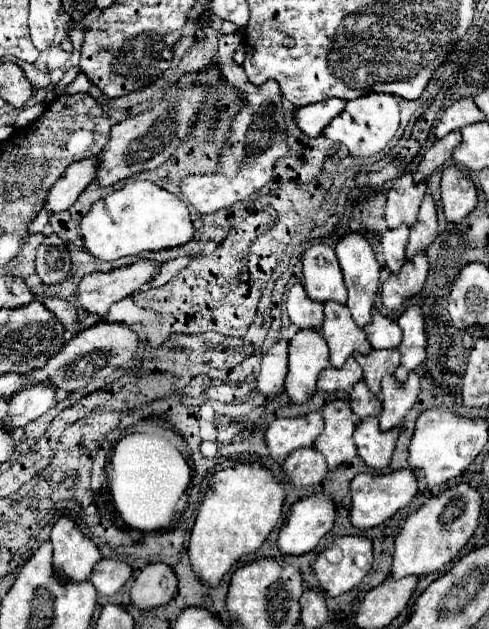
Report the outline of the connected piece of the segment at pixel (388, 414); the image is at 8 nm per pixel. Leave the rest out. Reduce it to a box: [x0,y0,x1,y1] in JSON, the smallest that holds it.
[379,373,419,431]

